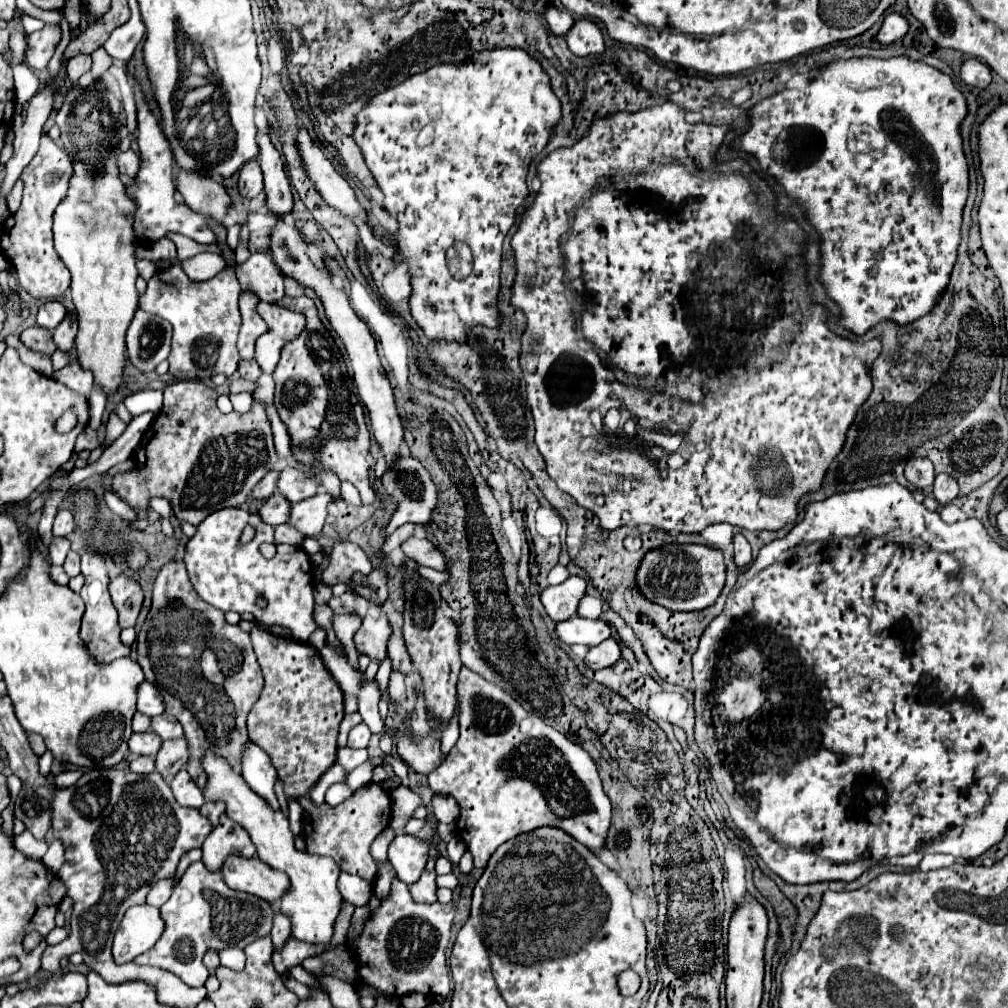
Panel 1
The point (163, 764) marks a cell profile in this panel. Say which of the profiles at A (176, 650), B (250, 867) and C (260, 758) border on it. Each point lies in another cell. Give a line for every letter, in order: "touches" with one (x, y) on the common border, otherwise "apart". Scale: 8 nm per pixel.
A: touches (187, 750)
B: apart
C: apart

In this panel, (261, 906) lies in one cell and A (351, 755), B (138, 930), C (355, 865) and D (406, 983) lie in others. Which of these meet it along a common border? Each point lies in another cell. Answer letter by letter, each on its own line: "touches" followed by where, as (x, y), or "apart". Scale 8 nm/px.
A: apart
B: touches (158, 938)
C: apart
D: apart

